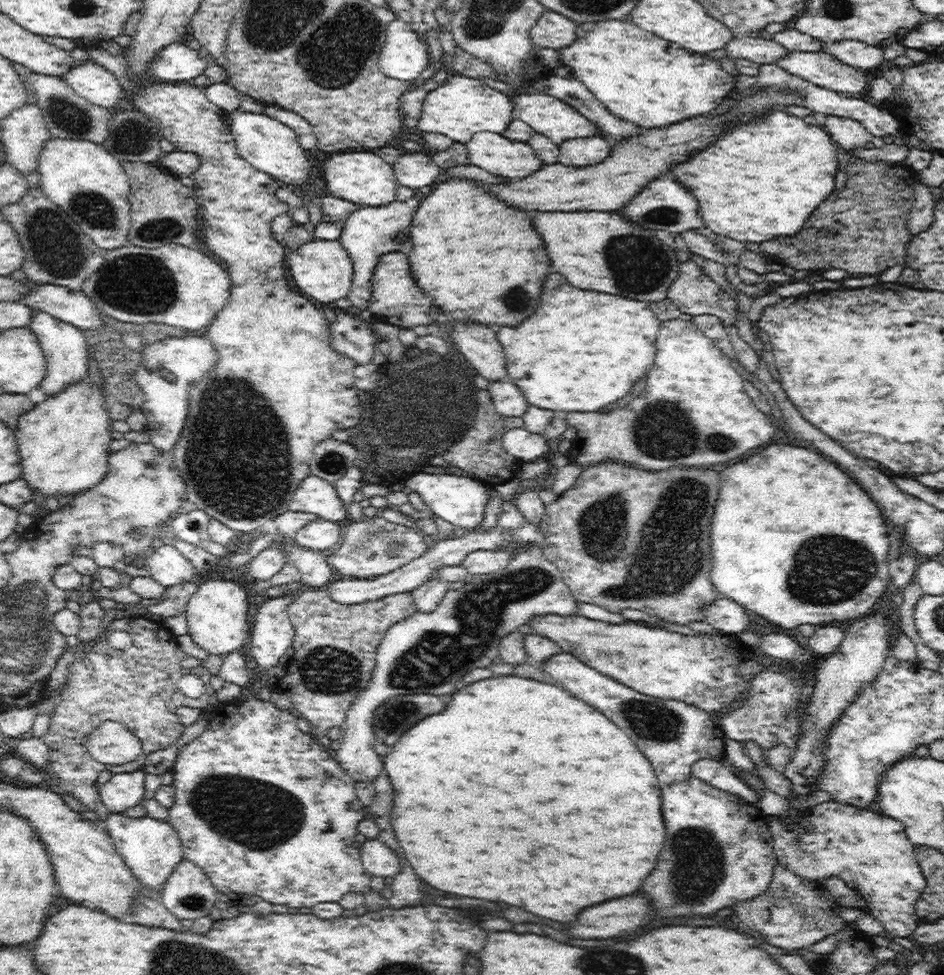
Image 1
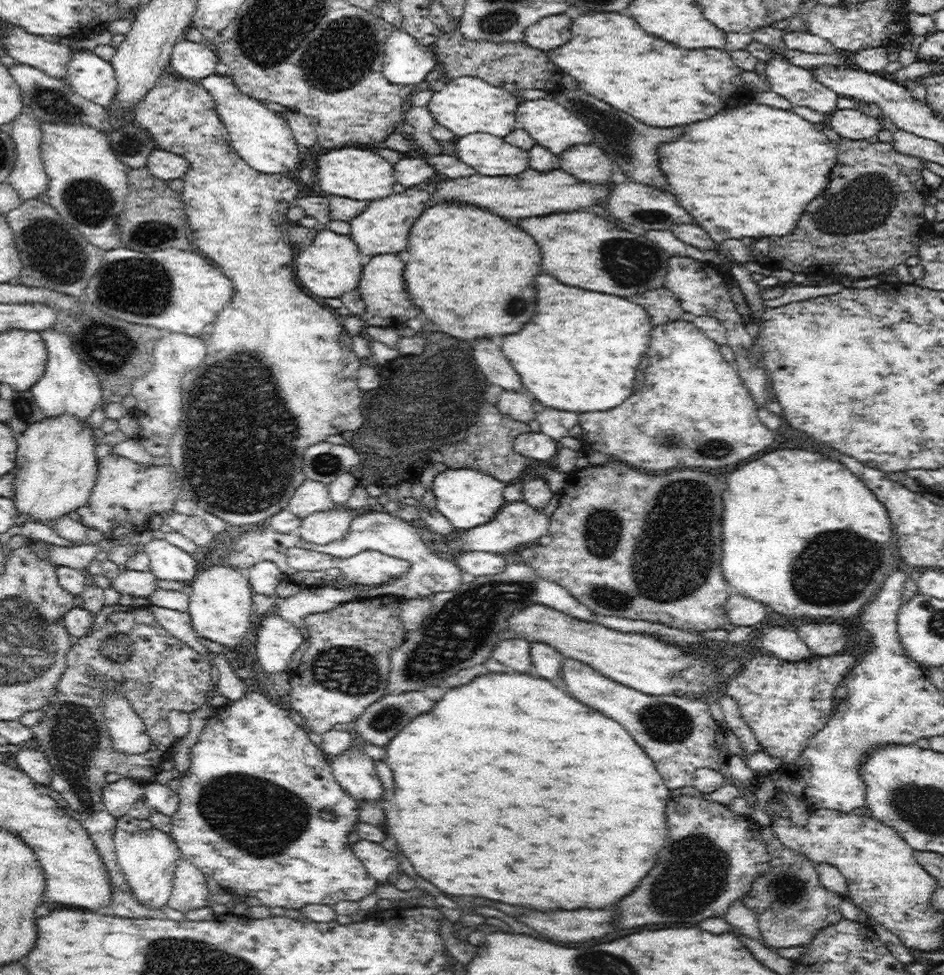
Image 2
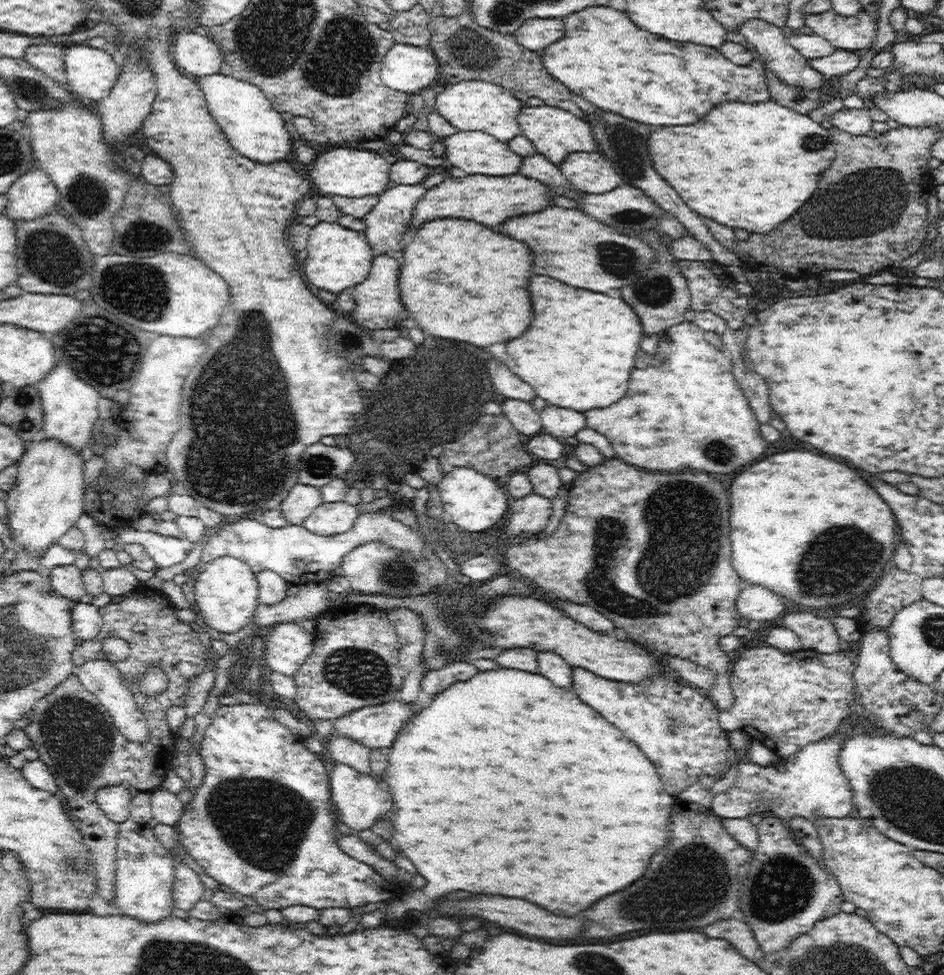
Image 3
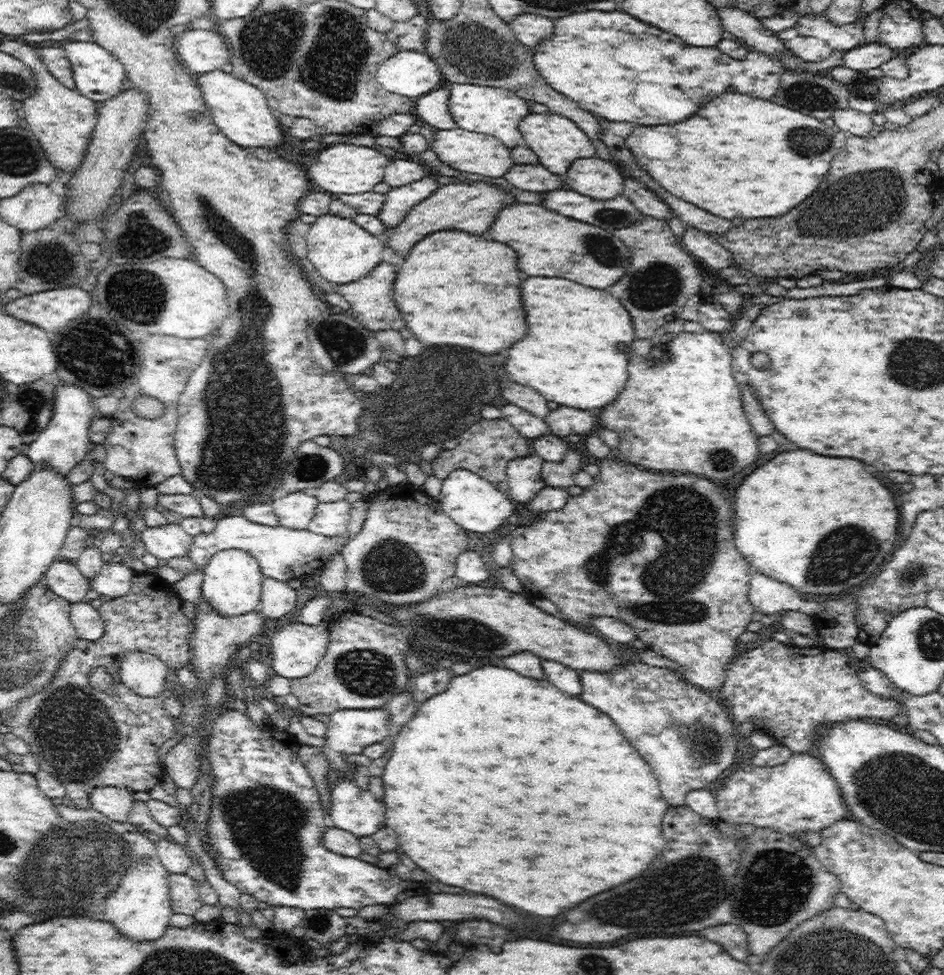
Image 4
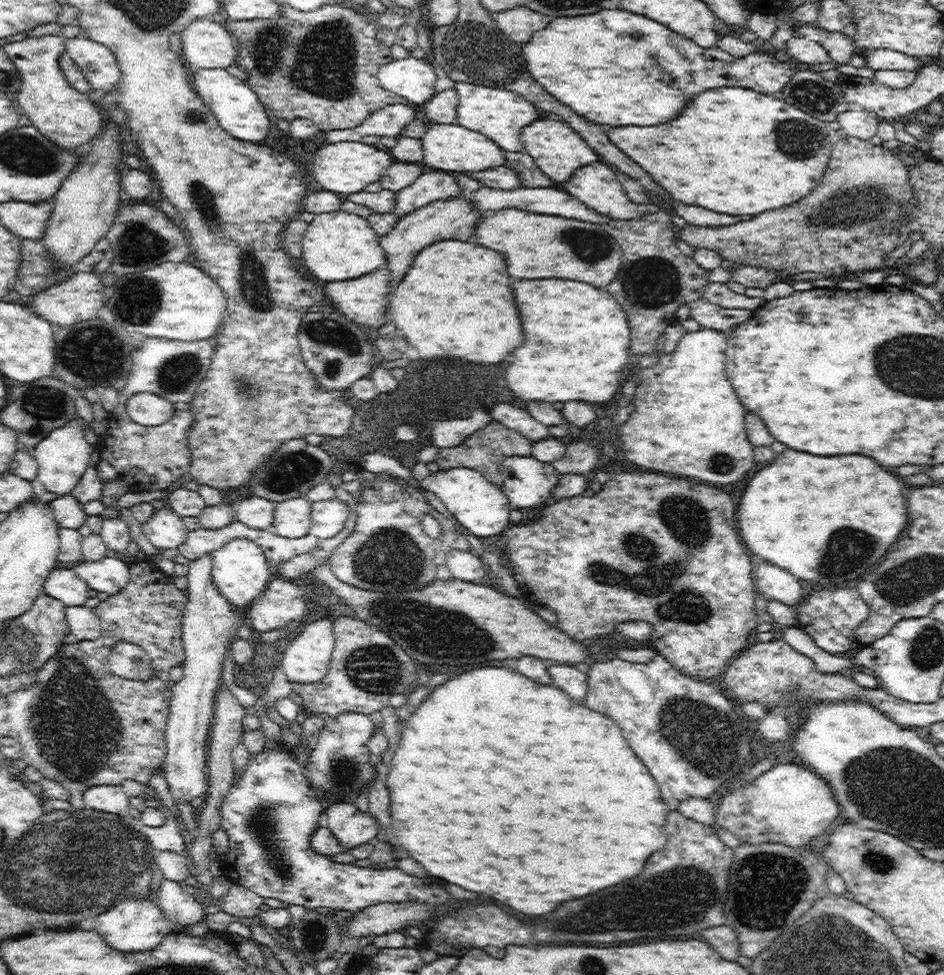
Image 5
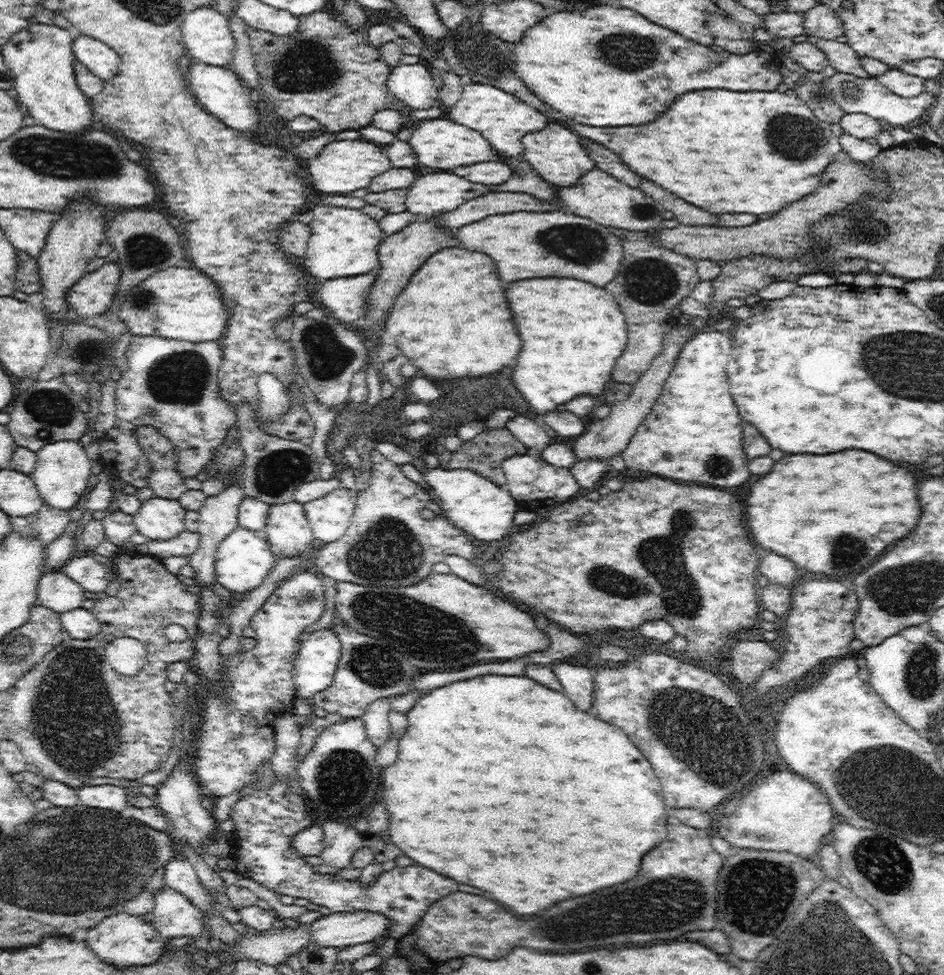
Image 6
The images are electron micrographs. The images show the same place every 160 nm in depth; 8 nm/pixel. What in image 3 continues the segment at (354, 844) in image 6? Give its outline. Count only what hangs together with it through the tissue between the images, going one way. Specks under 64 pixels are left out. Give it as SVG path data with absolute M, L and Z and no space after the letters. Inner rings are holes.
M336 762L329 771L332 801L336 804L341 822L352 830L368 830L376 820L381 820L392 808L392 796L380 788L380 783L372 774L362 774L346 764Z

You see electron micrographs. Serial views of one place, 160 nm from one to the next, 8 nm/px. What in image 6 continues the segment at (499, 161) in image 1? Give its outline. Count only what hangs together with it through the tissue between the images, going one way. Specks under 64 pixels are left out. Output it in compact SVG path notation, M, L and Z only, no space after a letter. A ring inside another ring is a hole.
M435 118L417 122L408 144L412 144L418 162L430 168L439 168L442 171L451 171L456 166L470 166L477 162L500 161L504 157L480 136L480 132L470 130L463 124L458 124L450 118Z

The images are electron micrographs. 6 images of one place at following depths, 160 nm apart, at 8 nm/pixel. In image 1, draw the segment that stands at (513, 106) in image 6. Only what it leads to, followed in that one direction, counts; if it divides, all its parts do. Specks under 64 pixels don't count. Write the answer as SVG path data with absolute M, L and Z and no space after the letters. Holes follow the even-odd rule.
M452 73L438 88L430 91L423 102L422 112L418 117L419 130L424 133L437 132L449 136L455 142L466 144L472 136L477 132L496 132L496 134L503 134L504 130L508 128L508 124L512 122L515 116L513 111L513 95L503 93L489 85L486 85L477 78L470 78L468 76Z

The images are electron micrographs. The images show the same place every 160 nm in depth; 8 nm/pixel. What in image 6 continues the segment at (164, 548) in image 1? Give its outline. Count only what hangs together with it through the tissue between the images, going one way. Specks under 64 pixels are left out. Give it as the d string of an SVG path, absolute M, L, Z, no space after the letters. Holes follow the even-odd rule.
M155 497L142 503L133 523L142 536L166 540L186 529L186 513L178 500Z

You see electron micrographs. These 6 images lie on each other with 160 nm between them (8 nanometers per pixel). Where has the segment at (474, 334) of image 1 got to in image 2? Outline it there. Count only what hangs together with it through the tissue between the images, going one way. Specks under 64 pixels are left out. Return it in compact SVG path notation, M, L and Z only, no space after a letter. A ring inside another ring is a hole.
M486 338L476 340L474 360L476 360L478 368L486 374L486 378L492 382L492 385L498 386L496 390L520 392L524 388L520 382L520 376L514 372L514 368L502 354L500 346L496 346L492 340L486 340Z

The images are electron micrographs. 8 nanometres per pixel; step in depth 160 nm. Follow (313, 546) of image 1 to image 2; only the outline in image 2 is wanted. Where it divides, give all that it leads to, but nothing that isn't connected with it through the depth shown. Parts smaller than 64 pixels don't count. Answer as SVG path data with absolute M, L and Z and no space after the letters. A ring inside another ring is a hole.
M336 505L332 510L316 511L302 518L298 532L308 543L327 545L348 532L352 519L348 506Z

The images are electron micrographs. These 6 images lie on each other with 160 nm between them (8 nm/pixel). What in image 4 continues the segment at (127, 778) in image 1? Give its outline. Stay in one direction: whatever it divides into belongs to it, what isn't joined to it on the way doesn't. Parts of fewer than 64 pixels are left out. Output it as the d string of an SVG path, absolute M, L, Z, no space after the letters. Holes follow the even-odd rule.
M97 787L90 796L90 806L116 824L124 824L132 809L133 794L119 787Z

